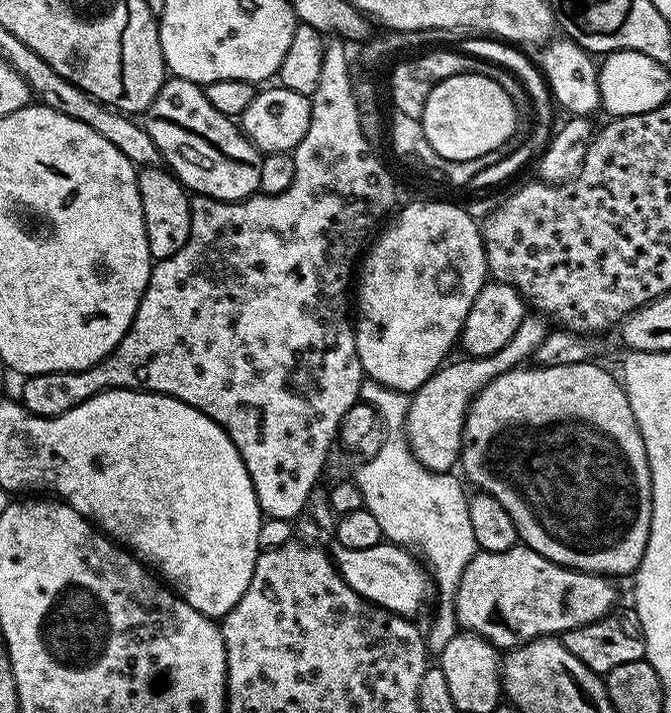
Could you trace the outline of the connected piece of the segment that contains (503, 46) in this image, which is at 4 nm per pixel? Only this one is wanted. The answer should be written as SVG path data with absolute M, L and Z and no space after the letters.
M469 36L458 44L459 51L467 53L469 56L476 56L481 60L488 60L494 64L499 64L500 67L507 68L508 71L515 73L516 76L523 82L524 88L528 92L528 96L532 100L533 108L533 120L532 120L532 132L530 136L525 140L524 144L519 147L517 145L511 155L505 157L503 160L499 160L494 166L487 167L486 170L482 170L481 174L476 174L471 182L471 187L486 188L488 186L494 186L510 176L514 175L520 167L526 162L531 162L542 155L549 145L551 138L553 137L554 127L554 110L556 111L551 91L547 84L546 78L539 70L539 67L533 62L533 64L521 53L521 49L514 47L496 38L489 38L486 36Z

